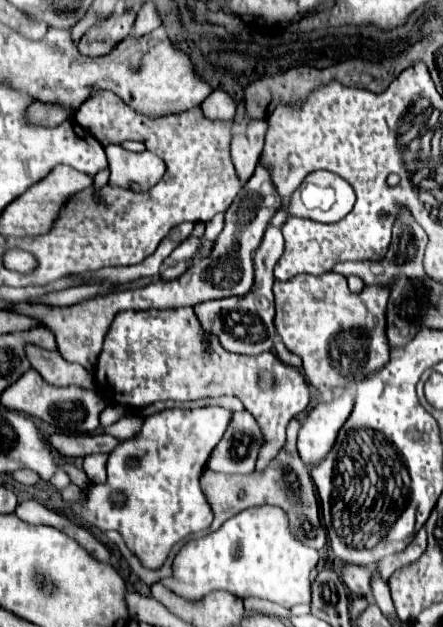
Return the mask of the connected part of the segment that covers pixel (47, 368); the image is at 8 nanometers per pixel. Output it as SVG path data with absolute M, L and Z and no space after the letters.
M27 345L27 359L31 361L33 369L39 371L39 375L55 387L65 387L65 385L77 385L85 389L95 387L93 373L77 363L65 361L59 351L45 351L41 347Z

